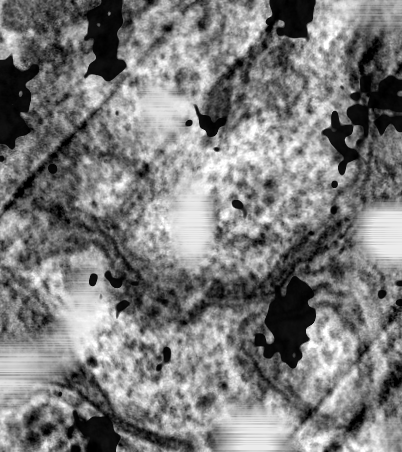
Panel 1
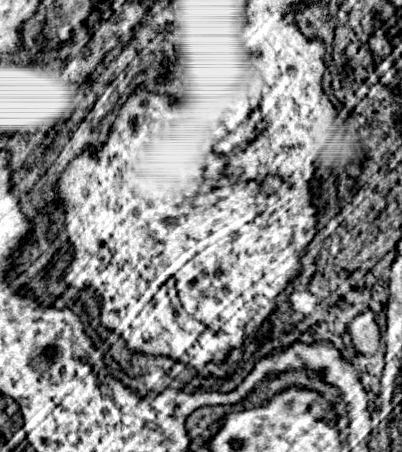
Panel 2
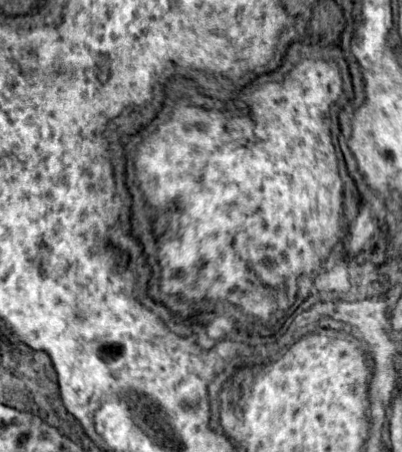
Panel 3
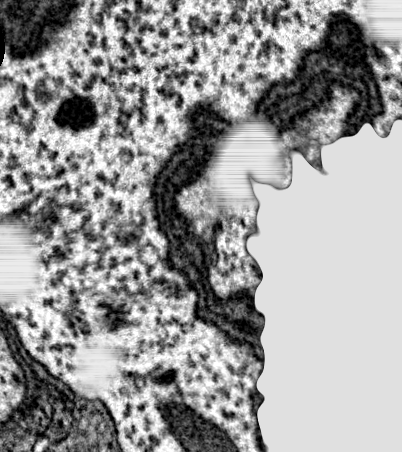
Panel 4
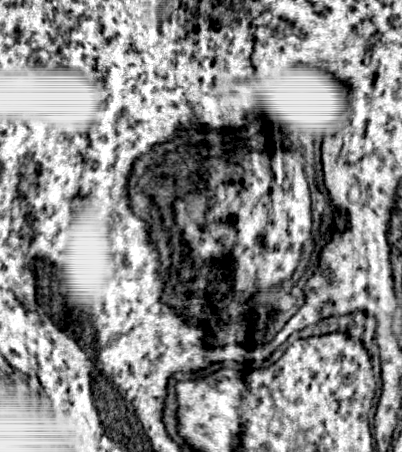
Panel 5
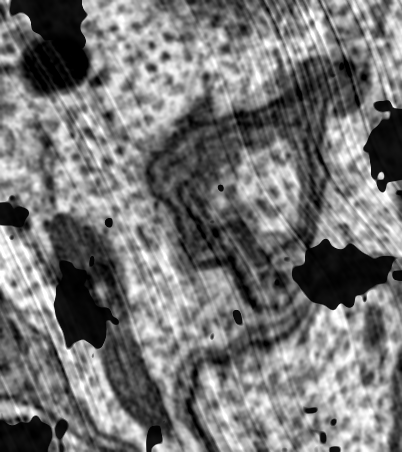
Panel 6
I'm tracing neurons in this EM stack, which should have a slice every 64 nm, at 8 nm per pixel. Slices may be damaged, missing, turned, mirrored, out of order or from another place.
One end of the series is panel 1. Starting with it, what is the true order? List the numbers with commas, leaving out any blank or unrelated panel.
1, 2, 3, 4, 5, 6

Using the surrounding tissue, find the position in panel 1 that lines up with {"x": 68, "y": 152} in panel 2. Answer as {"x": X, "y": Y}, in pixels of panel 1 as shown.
{"x": 79, "y": 77}

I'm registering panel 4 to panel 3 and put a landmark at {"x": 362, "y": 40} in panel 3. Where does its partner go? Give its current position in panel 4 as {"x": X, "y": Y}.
{"x": 388, "y": 58}

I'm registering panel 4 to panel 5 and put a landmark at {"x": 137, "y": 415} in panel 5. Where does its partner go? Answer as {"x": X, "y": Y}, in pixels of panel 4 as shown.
{"x": 220, "y": 432}

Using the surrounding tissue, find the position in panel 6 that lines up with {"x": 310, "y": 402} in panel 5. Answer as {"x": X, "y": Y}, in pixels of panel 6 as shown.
{"x": 332, "y": 371}

